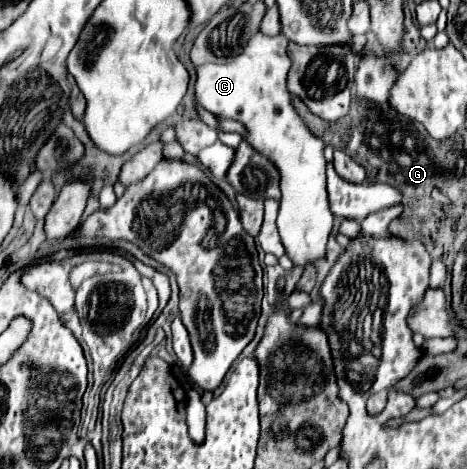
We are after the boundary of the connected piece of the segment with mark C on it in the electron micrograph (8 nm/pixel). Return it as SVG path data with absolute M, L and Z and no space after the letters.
M254 34L242 54L228 64L204 64L196 68L196 100L216 118L228 118L244 124L244 140L262 156L270 158L280 172L282 198L276 226L288 258L296 266L314 264L324 256L334 216L328 208L324 142L316 138L292 106L286 88L290 58L286 54L286 36Z

